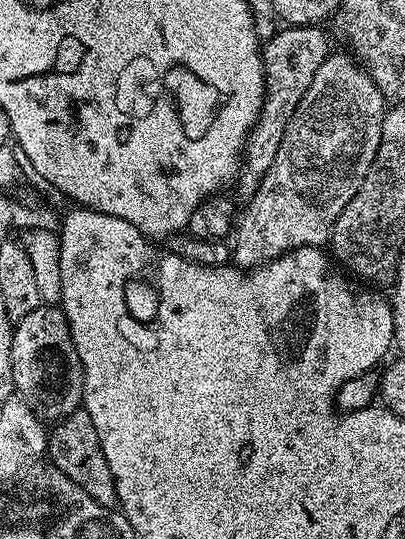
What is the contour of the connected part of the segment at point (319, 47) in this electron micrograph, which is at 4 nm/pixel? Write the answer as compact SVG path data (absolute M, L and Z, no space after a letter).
M281 26L271 39L264 41L261 61L265 93L259 118L245 138L243 163L235 181L235 189L242 196L242 201L247 202L255 190L259 190L263 174L271 170L271 162L275 162L275 153L283 143L283 134L287 134L287 122L291 122L291 114L295 114L299 102L303 102L303 94L307 94L307 86L311 86L311 78L315 78L319 66L323 66L329 56L331 45L325 37L325 30L321 26Z

